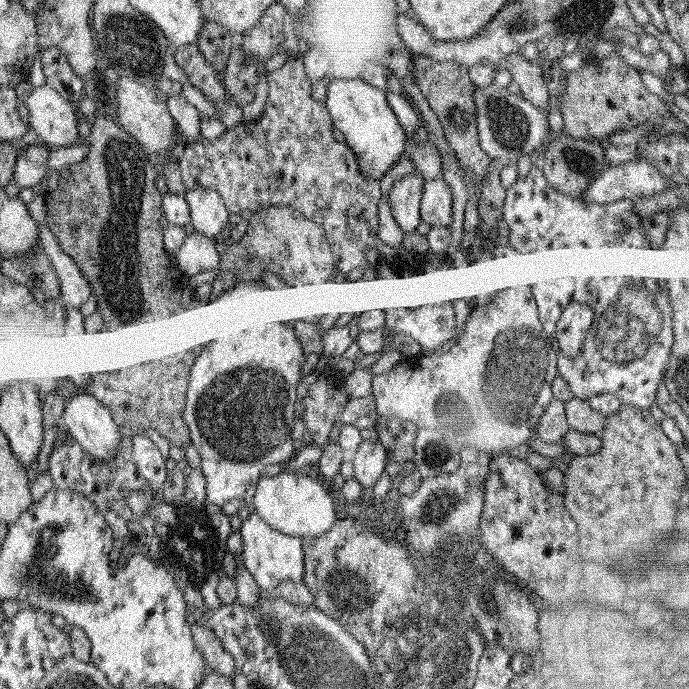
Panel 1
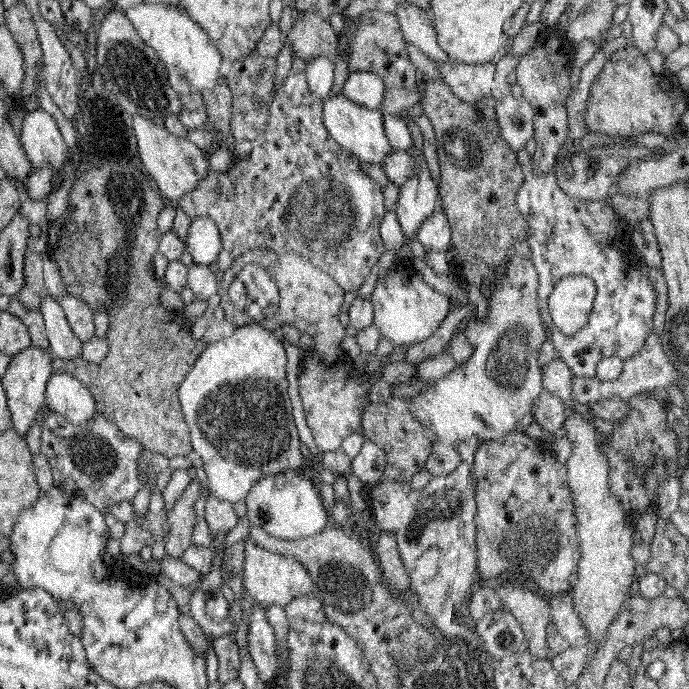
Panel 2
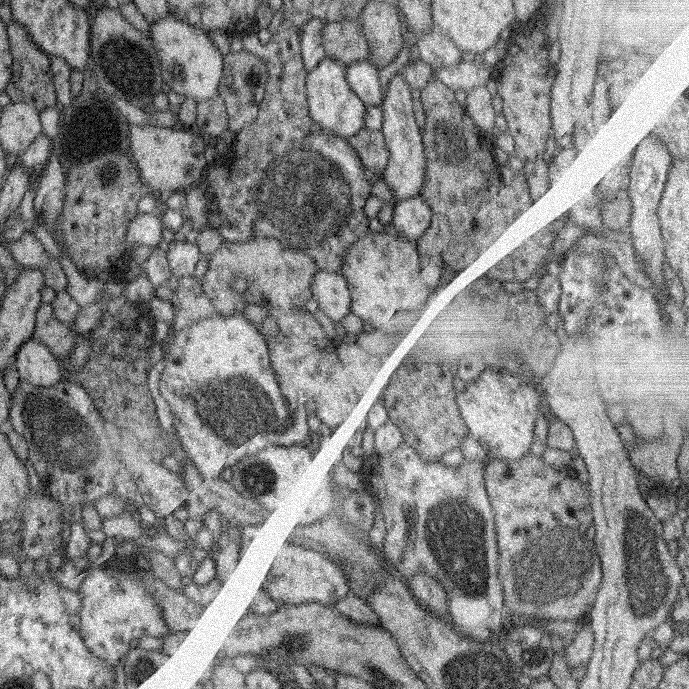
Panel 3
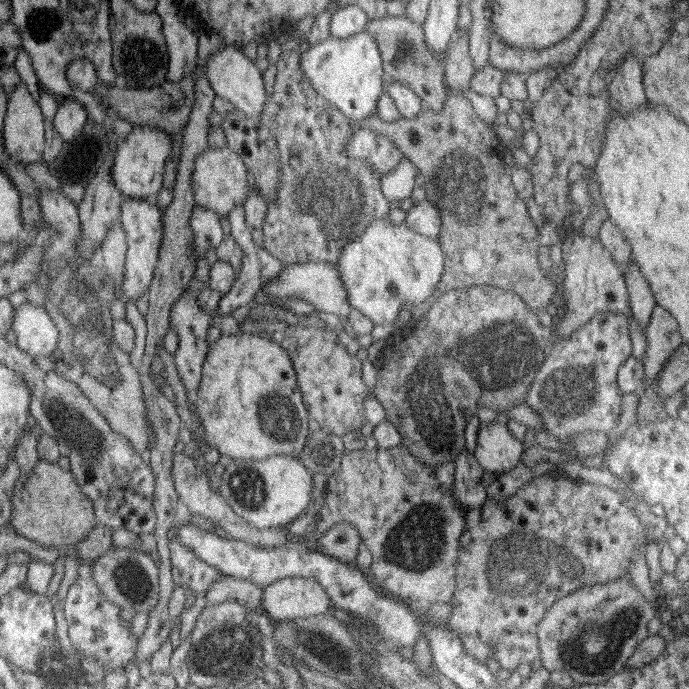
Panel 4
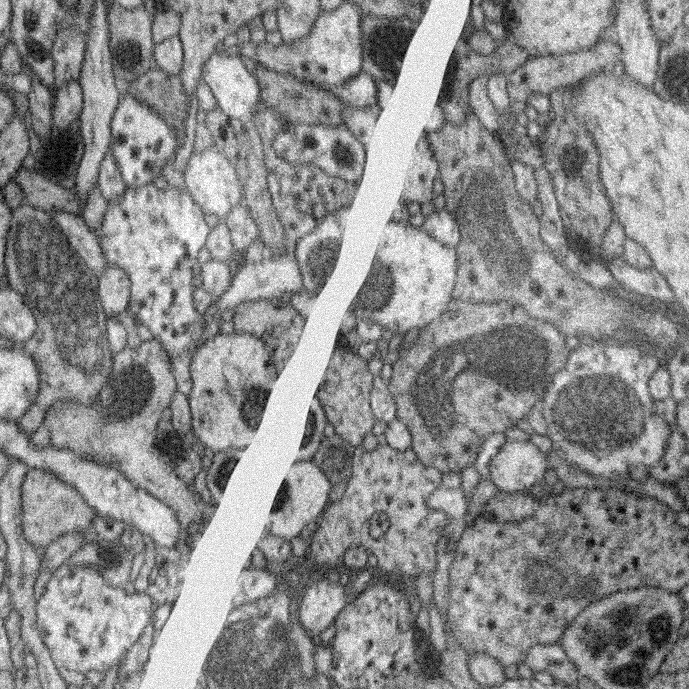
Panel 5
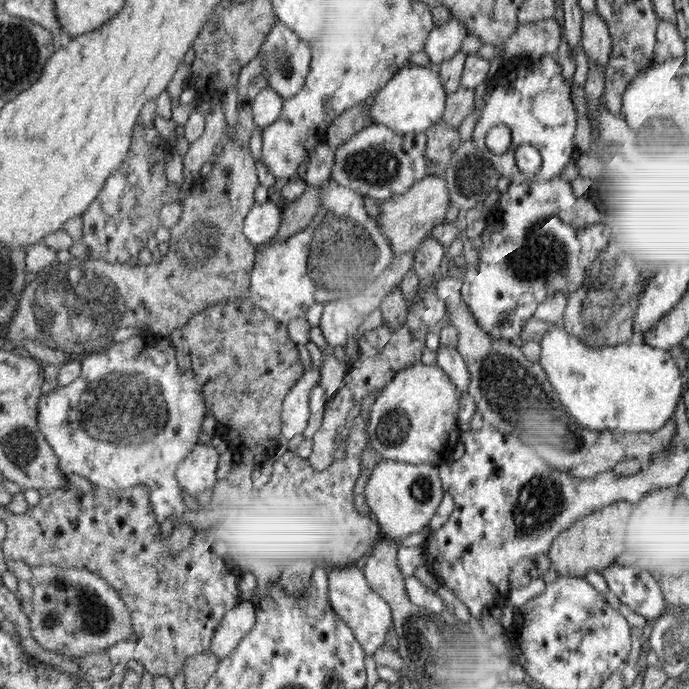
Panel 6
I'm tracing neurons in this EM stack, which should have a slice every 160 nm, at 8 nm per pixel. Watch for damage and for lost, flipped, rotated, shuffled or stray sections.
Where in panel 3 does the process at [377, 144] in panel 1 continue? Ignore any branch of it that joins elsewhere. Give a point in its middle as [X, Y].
[329, 99]

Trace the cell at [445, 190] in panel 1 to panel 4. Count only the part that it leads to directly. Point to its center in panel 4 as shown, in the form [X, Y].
[424, 218]

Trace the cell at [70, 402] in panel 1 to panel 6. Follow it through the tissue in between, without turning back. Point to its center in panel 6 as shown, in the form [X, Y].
[671, 331]

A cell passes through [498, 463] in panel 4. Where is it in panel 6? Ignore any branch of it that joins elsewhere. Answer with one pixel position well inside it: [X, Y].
[196, 473]

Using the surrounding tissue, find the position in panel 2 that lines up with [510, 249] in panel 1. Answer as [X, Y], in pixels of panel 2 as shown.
[513, 248]

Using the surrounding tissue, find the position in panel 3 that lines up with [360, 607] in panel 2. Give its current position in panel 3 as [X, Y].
[384, 596]

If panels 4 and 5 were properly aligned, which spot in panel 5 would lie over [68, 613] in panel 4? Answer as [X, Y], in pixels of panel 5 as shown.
[49, 605]

